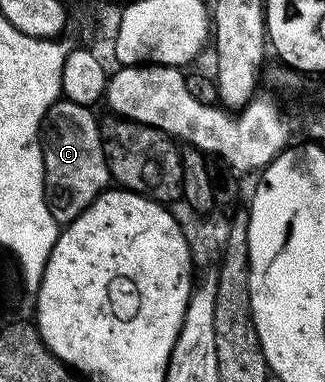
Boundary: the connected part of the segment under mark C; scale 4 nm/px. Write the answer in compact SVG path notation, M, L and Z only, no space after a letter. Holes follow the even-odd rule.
M57 99L48 109L42 126L42 148L44 150L44 176L47 184L56 189L64 188L68 193L48 193L50 215L57 223L78 219L82 211L94 203L97 193L110 185L108 157L104 154L102 125L91 108L73 101ZM76 192L76 193L72 193Z

